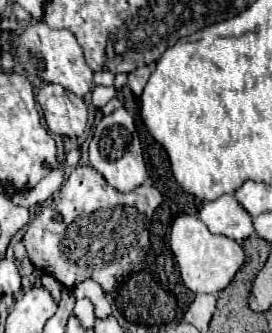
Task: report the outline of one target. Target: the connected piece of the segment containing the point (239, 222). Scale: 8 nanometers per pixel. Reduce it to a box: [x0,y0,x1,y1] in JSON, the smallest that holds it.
[199,195,253,243]

